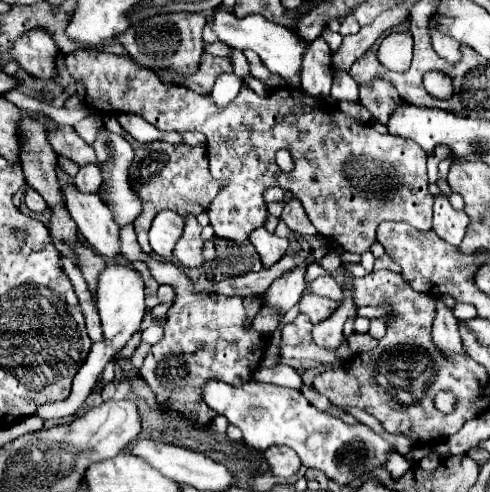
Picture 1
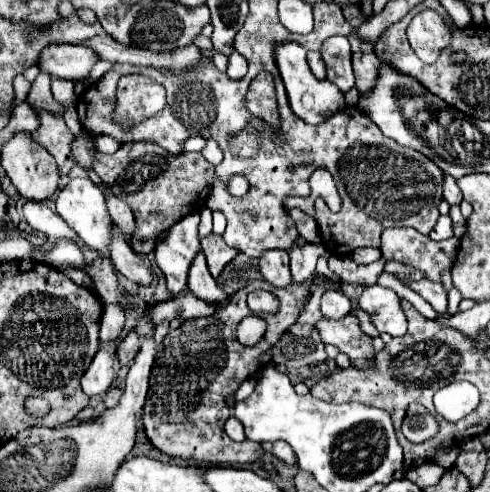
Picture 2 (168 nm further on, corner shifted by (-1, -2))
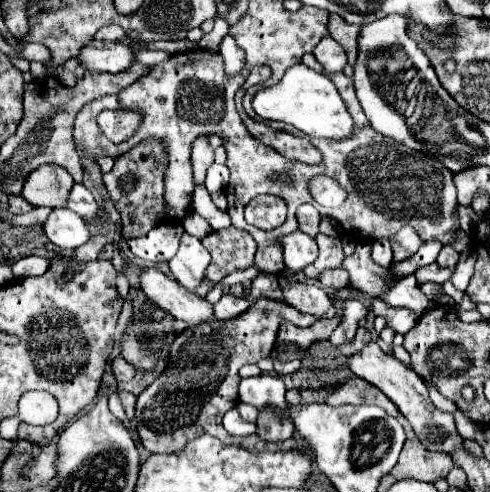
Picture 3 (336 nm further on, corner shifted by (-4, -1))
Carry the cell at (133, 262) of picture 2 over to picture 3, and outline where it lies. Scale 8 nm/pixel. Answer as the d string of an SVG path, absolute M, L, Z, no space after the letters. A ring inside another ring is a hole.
M156 267L140 269L138 279L140 289L150 301L154 301L154 305L170 313L174 319L186 321L190 327L214 317L212 305L206 299L200 299L192 291L184 289L180 283L176 283Z

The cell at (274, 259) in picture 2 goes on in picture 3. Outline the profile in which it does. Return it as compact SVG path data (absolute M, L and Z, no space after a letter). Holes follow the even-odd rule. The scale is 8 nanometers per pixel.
M280 273L280 277L282 277L284 301L290 303L292 307L304 313L318 315L318 317L324 315L328 307L332 307L332 301L328 299L326 291L320 289L316 283L300 283L300 281L294 281L286 273Z

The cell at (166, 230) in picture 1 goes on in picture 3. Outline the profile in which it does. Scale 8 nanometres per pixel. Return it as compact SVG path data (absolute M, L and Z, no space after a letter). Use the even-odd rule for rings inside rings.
M184 233L178 253L168 261L172 277L186 289L196 289L210 263L210 253L200 239Z

